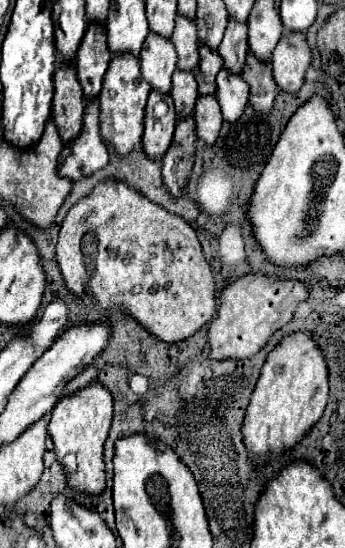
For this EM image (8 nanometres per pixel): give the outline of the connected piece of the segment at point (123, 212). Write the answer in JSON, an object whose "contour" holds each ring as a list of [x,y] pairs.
{"contour":[[[104,180],[70,208],[60,224],[56,260],[66,286],[80,296],[84,304],[96,304],[102,314],[110,314],[112,308],[124,308],[148,332],[164,342],[186,340],[214,316],[214,276],[204,260],[196,232],[184,218],[166,212],[126,182]]]}

